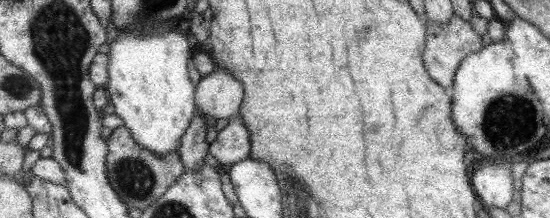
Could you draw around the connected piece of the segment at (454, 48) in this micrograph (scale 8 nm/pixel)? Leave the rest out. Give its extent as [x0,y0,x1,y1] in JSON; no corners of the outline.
[423,16,481,91]

